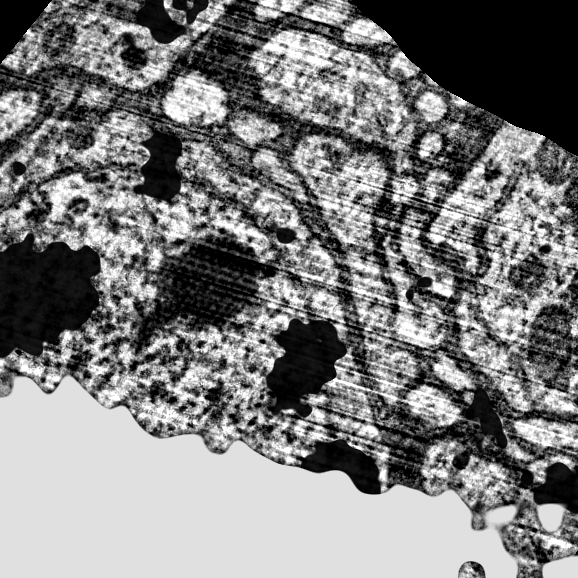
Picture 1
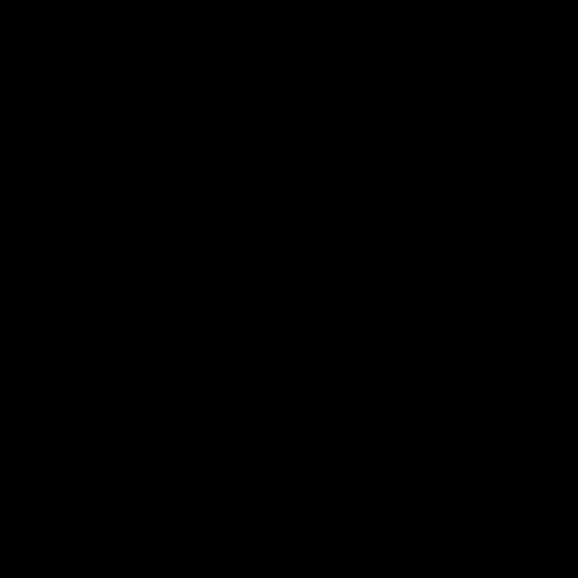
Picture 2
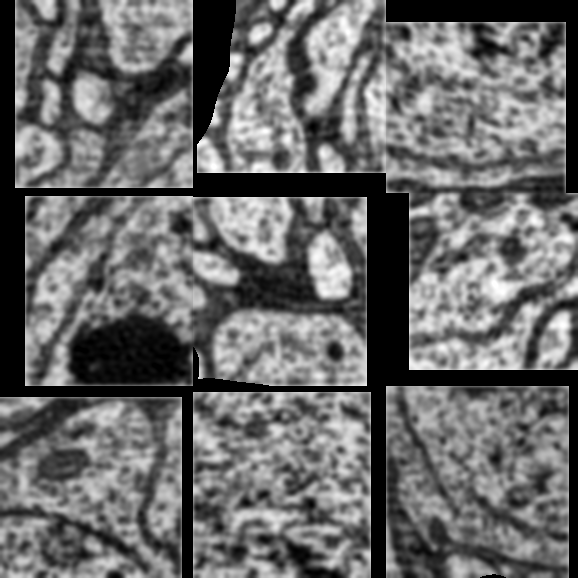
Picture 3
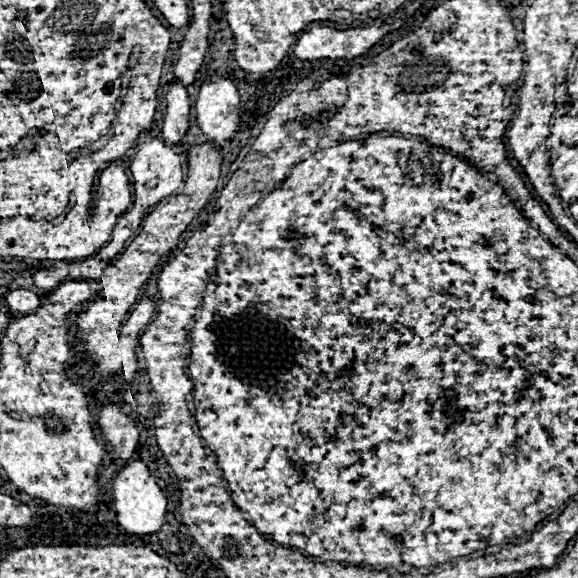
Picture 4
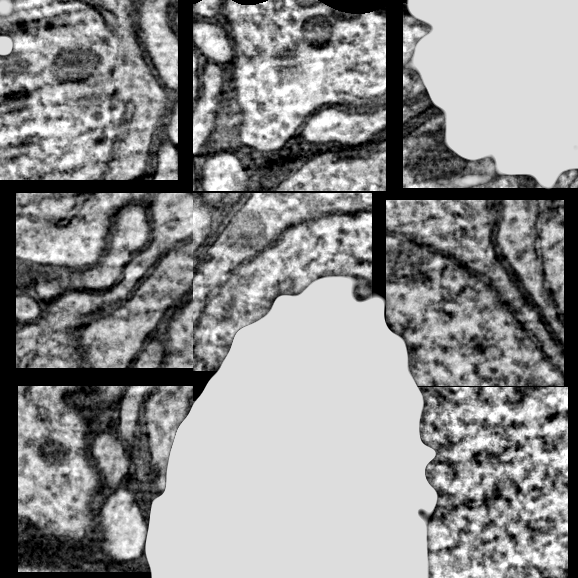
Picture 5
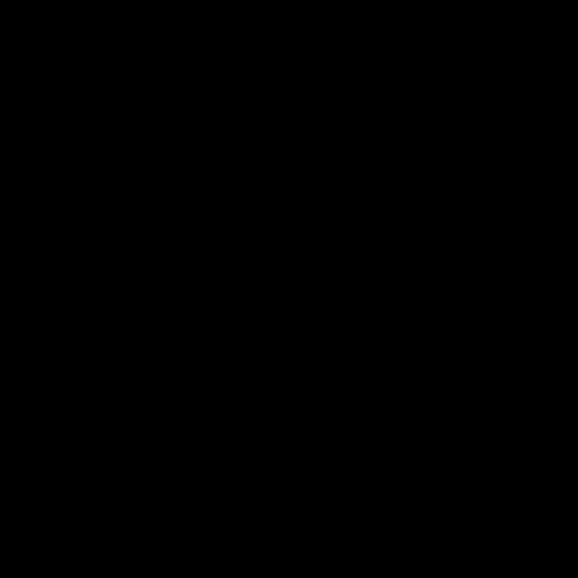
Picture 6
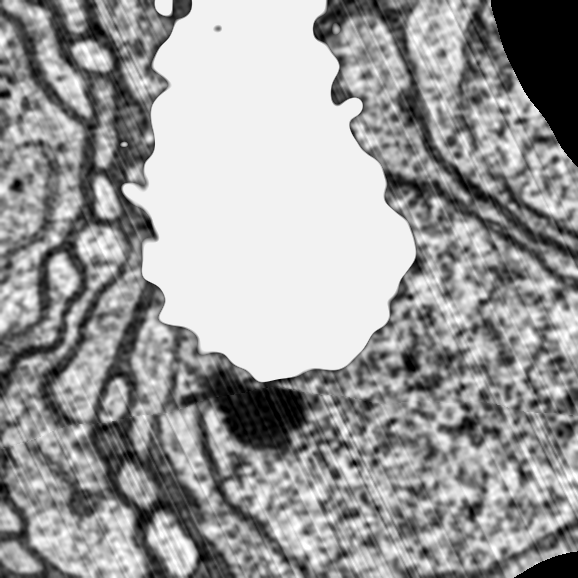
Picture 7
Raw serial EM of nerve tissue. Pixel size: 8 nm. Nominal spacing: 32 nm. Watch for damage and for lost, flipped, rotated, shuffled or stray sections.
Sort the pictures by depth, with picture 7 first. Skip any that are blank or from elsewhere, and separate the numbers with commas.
7, 5, 4, 3, 1

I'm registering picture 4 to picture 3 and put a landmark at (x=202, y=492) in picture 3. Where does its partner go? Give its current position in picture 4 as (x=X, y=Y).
(x=380, y=308)

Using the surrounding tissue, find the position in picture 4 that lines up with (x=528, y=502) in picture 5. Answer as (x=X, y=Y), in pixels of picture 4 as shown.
(x=559, y=390)

